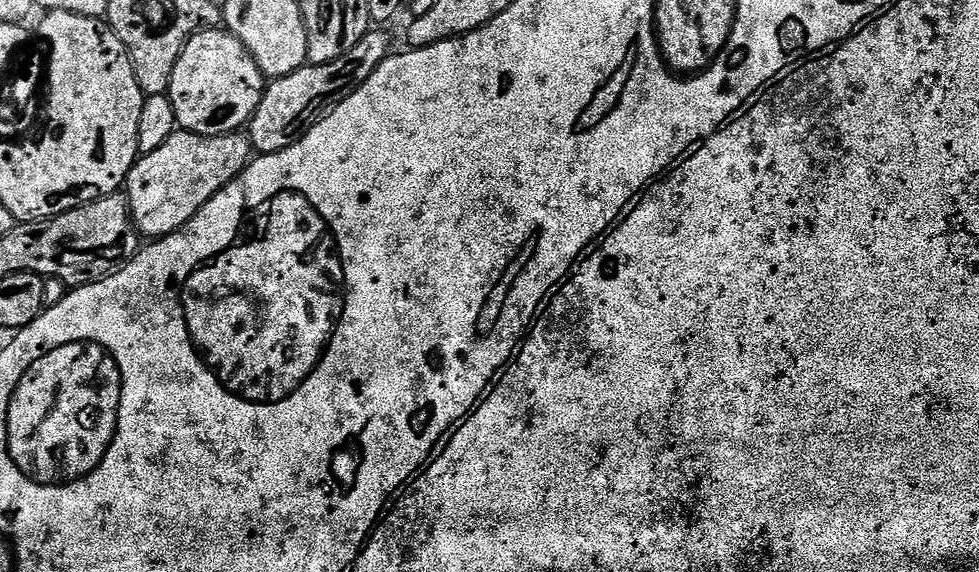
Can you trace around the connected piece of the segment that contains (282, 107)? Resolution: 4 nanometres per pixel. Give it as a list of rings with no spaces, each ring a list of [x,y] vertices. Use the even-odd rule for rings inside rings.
[[[369,30],[342,58],[325,64],[308,64],[285,76],[275,77],[265,87],[264,97],[256,112],[246,125],[246,135],[255,151],[280,152],[299,140],[317,120],[341,104],[347,96],[354,94],[358,86],[378,70],[378,66],[393,51],[392,40],[384,30]]]

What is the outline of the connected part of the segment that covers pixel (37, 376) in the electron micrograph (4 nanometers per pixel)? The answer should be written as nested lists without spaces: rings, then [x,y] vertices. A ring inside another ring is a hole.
[[[67,344],[58,346],[58,350],[43,353],[22,374],[22,382],[18,382],[18,390],[14,390],[14,398],[10,398],[8,411],[8,449],[10,458],[27,476],[40,484],[64,484],[64,468],[68,472],[76,472],[76,464],[72,464],[72,452],[76,448],[96,448],[96,400],[120,400],[120,371],[114,358],[101,344]]]

